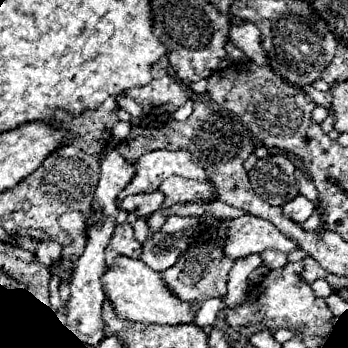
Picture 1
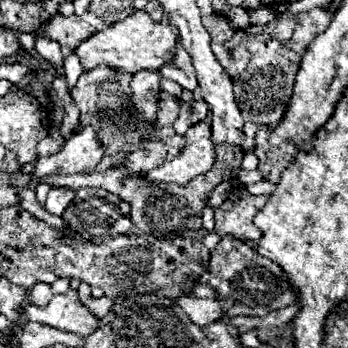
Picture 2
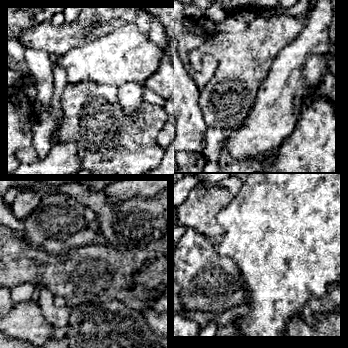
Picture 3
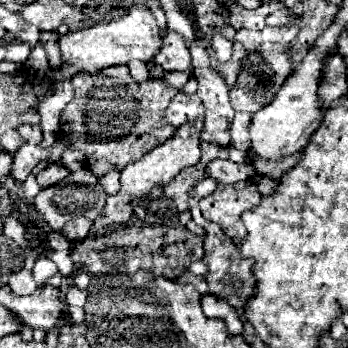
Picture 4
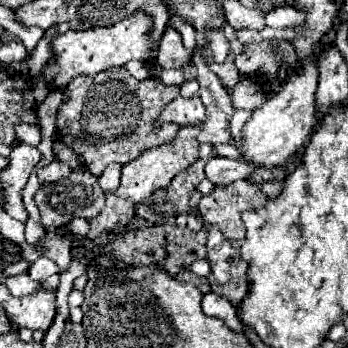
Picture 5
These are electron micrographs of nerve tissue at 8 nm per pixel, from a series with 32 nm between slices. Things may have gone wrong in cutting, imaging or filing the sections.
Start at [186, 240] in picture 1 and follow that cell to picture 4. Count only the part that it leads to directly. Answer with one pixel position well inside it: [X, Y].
[139, 70]

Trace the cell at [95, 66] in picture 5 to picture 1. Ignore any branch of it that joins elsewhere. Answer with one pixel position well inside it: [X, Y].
[137, 292]

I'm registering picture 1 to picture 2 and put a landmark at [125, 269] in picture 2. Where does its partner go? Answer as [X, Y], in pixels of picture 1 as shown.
[284, 116]

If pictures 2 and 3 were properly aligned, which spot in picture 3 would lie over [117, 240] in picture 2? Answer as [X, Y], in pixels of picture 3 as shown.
[81, 250]

